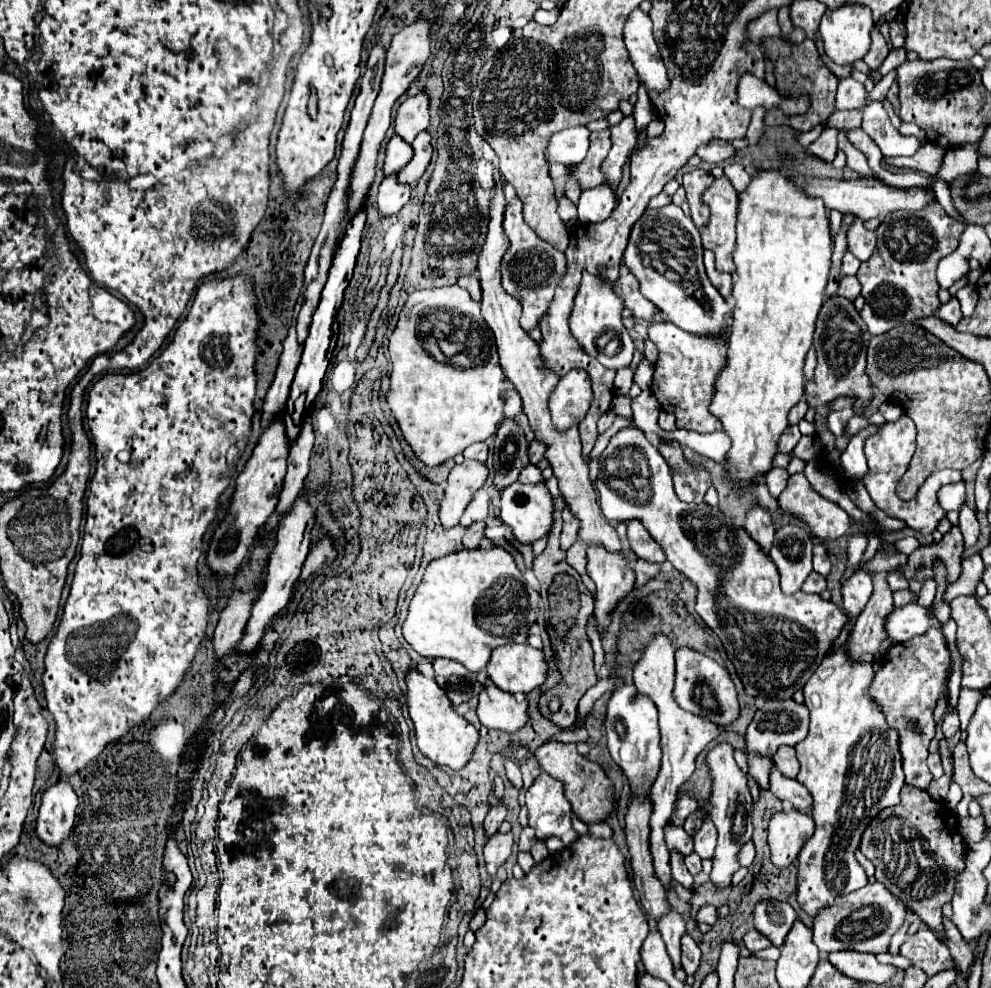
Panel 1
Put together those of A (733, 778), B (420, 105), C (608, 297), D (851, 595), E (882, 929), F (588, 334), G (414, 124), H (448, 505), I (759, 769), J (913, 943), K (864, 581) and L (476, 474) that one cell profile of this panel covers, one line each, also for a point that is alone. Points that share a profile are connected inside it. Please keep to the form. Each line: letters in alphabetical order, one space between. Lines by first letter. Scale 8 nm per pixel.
A
B G
C F
D K
E
H L
I
J

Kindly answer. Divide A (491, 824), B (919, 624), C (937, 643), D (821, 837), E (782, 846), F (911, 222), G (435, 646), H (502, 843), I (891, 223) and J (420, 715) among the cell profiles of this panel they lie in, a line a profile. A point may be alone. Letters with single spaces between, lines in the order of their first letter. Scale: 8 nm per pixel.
A
B
C
D
E
F I
G
H
J

